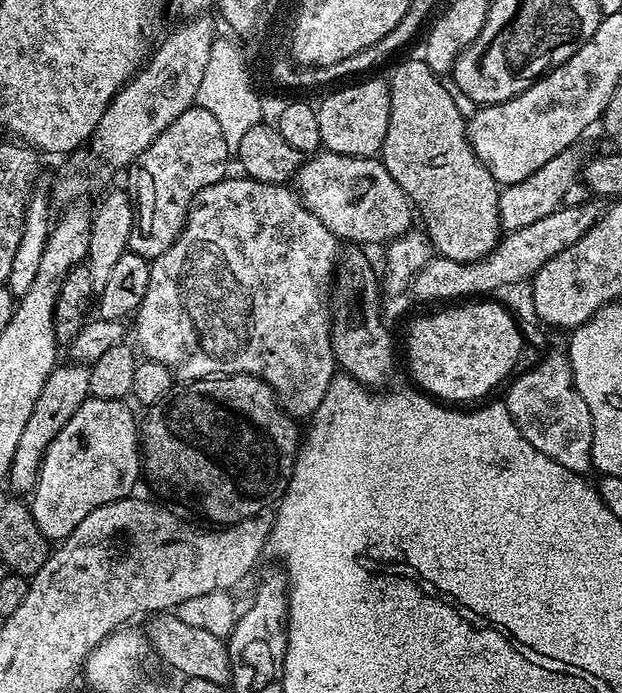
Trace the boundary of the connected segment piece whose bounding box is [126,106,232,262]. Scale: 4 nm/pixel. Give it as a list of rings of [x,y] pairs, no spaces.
[[[193,106],[178,118],[174,118],[174,122],[170,122],[170,126],[166,126],[166,130],[162,130],[162,134],[158,134],[152,145],[137,160],[132,161],[127,169],[129,184],[127,187],[134,197],[136,209],[136,224],[130,230],[128,251],[146,258],[149,262],[166,254],[166,250],[170,250],[170,246],[184,228],[188,220],[188,209],[191,208],[196,195],[206,186],[214,186],[214,182],[229,175],[229,156],[231,158],[232,150],[226,146],[226,138],[222,138],[222,126],[218,126],[218,118],[214,118],[210,110]]]

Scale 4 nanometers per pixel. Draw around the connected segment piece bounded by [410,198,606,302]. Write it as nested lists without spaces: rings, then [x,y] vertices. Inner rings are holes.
[[[593,198],[582,206],[561,206],[555,208],[546,218],[538,218],[531,226],[522,226],[522,230],[504,232],[500,243],[489,256],[474,262],[454,262],[450,258],[437,255],[429,260],[418,274],[412,277],[410,292],[420,300],[440,300],[436,302],[460,302],[465,298],[480,298],[485,294],[496,294],[503,284],[520,284],[531,281],[536,272],[550,258],[562,254],[582,238],[604,217],[606,204],[603,199]]]

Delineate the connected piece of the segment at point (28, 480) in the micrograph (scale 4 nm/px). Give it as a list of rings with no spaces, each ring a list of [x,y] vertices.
[[[75,362],[61,363],[46,378],[42,386],[42,394],[38,394],[38,402],[34,402],[34,410],[30,410],[30,419],[26,422],[26,427],[22,429],[22,435],[18,438],[18,450],[14,450],[12,465],[8,471],[7,483],[12,483],[13,493],[31,493],[36,487],[36,479],[42,466],[44,451],[54,442],[58,430],[74,418],[74,410],[82,406],[82,402],[87,400],[90,393],[88,391],[88,368],[83,364]]]

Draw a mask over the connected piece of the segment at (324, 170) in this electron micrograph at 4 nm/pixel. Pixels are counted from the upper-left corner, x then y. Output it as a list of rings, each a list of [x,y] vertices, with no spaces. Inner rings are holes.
[[[327,150],[309,155],[296,171],[294,188],[310,214],[334,233],[337,241],[352,246],[387,245],[414,224],[408,196],[390,178],[384,163],[370,156],[343,156]]]

